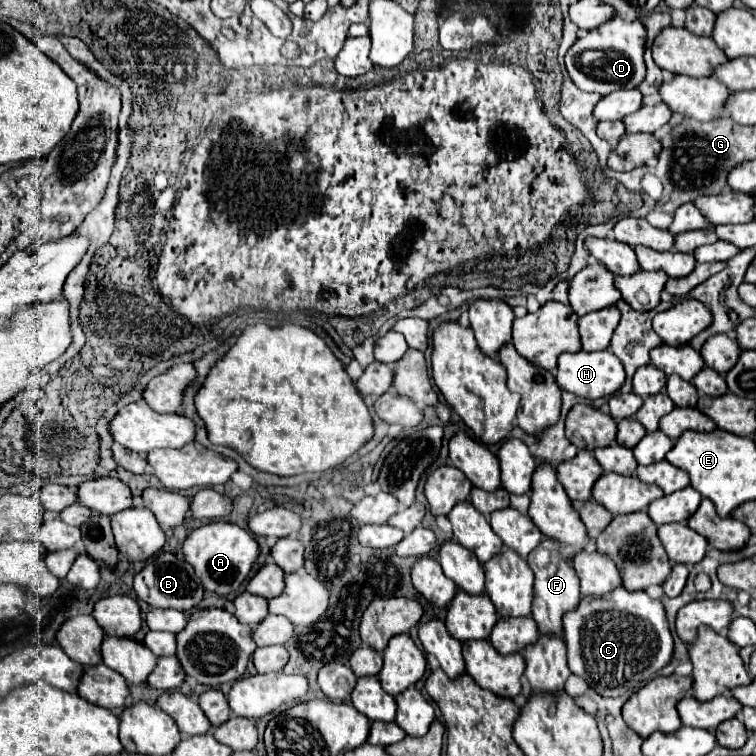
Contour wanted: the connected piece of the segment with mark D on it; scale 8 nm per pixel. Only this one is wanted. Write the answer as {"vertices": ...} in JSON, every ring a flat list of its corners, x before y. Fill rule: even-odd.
{"vertices":[[612,17,610,21,602,23,596,29,590,29,586,35,576,39,576,43,564,55,566,71,570,79,574,81,574,85,582,91,594,91,600,95,608,95,618,89,634,89,642,83,644,73,646,73,646,65,642,59,644,41,646,41,646,29,638,19,626,21,622,17],[584,51,602,51,604,55,598,61,582,63,580,57]]}

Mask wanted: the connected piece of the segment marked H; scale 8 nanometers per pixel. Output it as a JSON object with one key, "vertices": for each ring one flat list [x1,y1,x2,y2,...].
{"vertices":[[576,351,576,353,562,353,558,357,558,375,556,381,562,389,586,397,586,399,598,399,598,397,610,397,614,395,622,383,624,383,624,367,618,361,616,355,610,351]]}

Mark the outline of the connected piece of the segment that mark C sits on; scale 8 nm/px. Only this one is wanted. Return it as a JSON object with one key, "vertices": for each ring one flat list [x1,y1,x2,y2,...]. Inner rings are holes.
{"vertices":[[618,585,618,589,610,591,610,595,604,595,602,599,582,597,578,603,578,611,574,611,574,615,566,615,564,643,568,647,570,671,582,677,590,685,590,689,594,689,602,697,618,697,642,687,670,663,674,649,664,605,658,599,650,599,646,591,626,591,626,587,622,585]]}

